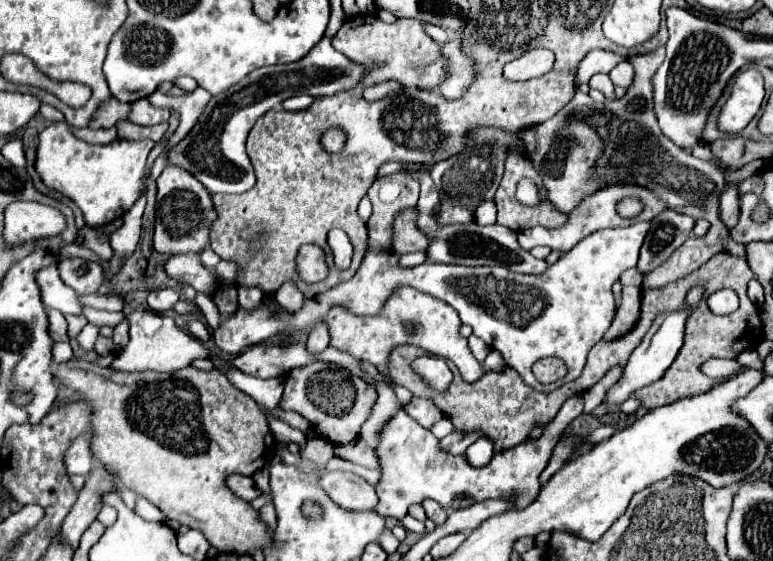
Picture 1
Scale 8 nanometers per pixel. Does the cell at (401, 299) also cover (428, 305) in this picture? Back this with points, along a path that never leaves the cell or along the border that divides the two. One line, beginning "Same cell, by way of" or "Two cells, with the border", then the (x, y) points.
Same cell, by way of (413, 304)

